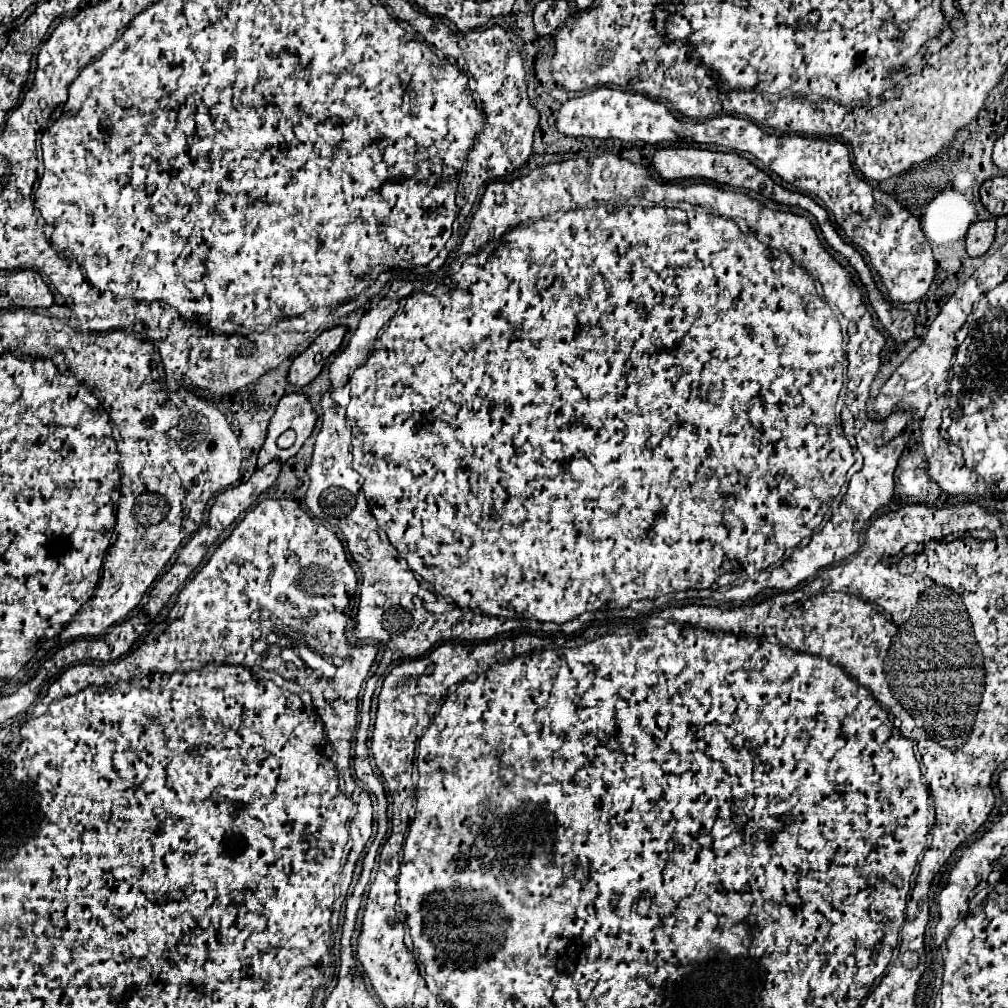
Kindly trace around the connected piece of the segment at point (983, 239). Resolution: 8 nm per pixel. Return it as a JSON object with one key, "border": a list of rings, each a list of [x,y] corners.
{"border":[[[977,221],[969,227],[965,235],[969,257],[981,257],[987,253],[995,239],[995,221]]]}

